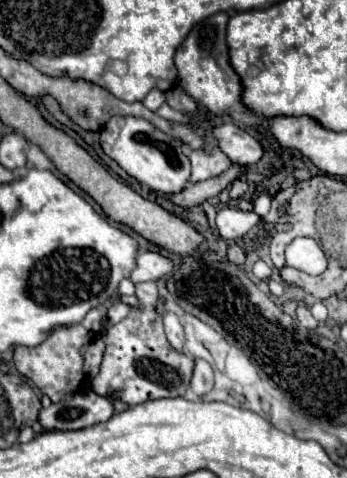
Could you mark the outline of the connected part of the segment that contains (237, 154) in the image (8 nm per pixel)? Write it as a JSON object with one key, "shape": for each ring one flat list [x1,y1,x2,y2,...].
{"shape":[[220,123,212,127,212,137,216,139,218,147,230,157,236,165,254,165,264,155,264,145,248,135,244,129,232,123]]}

